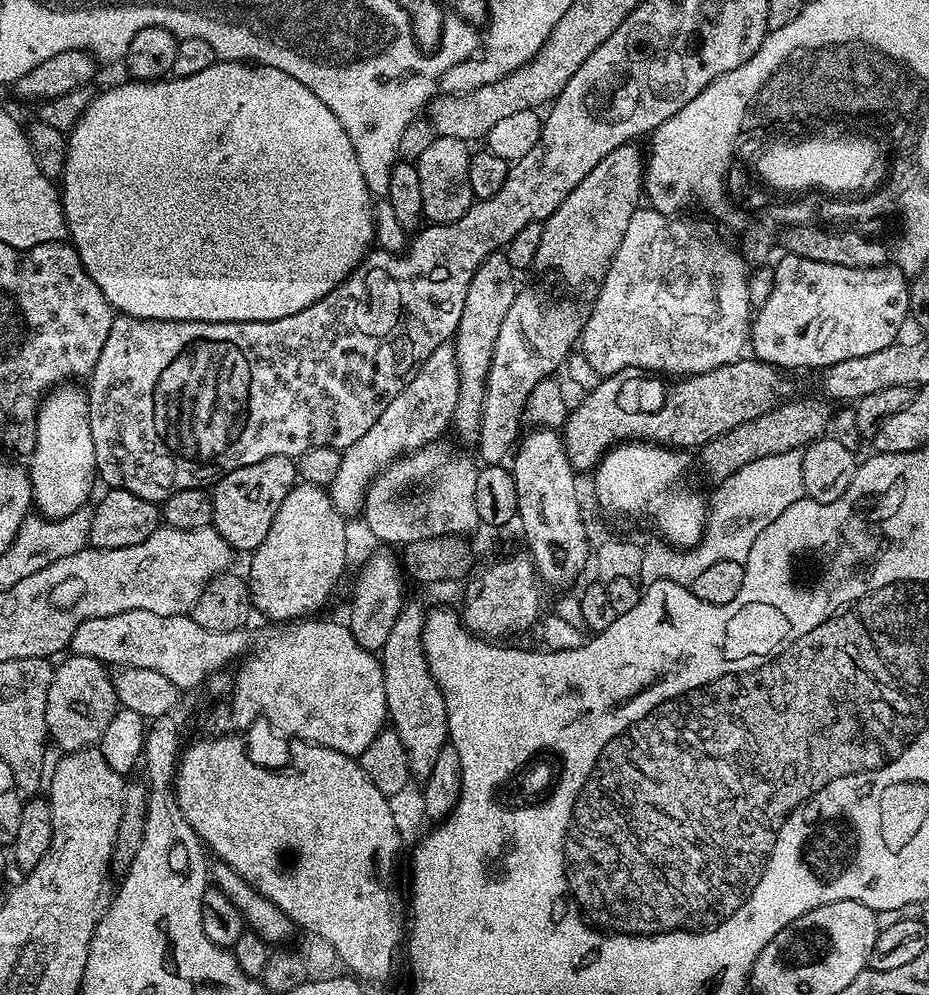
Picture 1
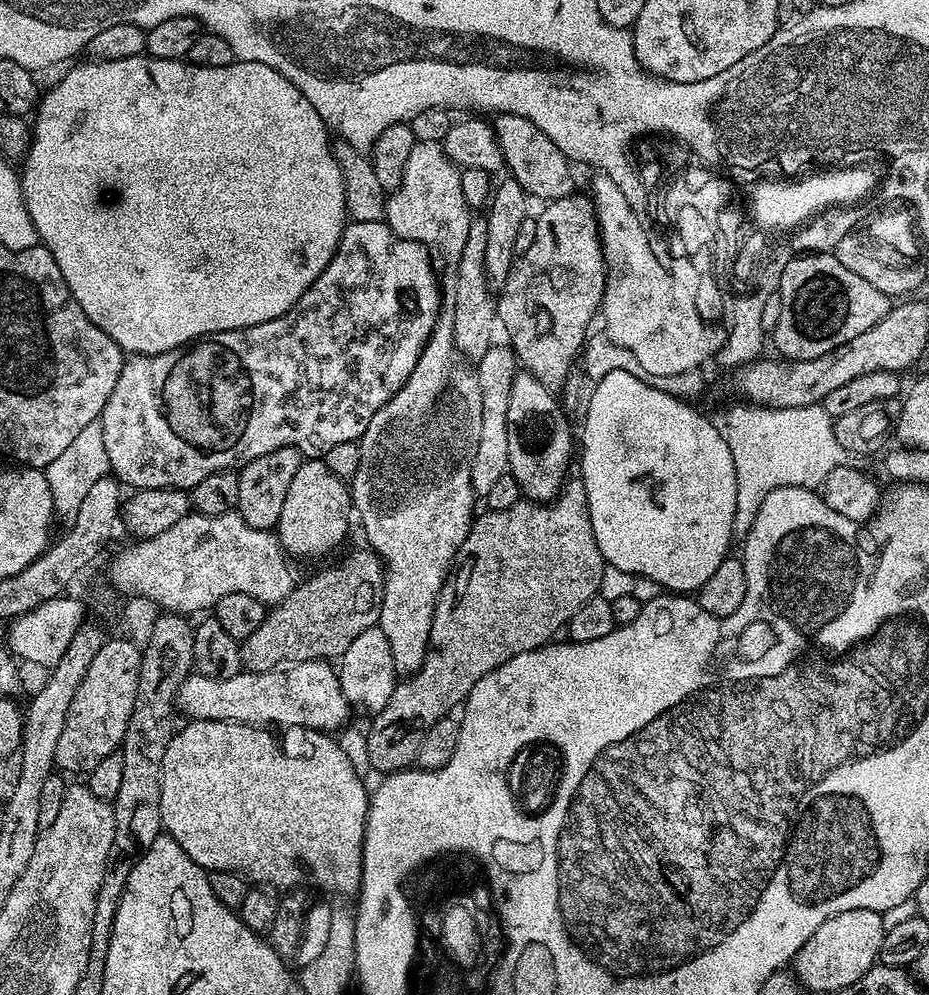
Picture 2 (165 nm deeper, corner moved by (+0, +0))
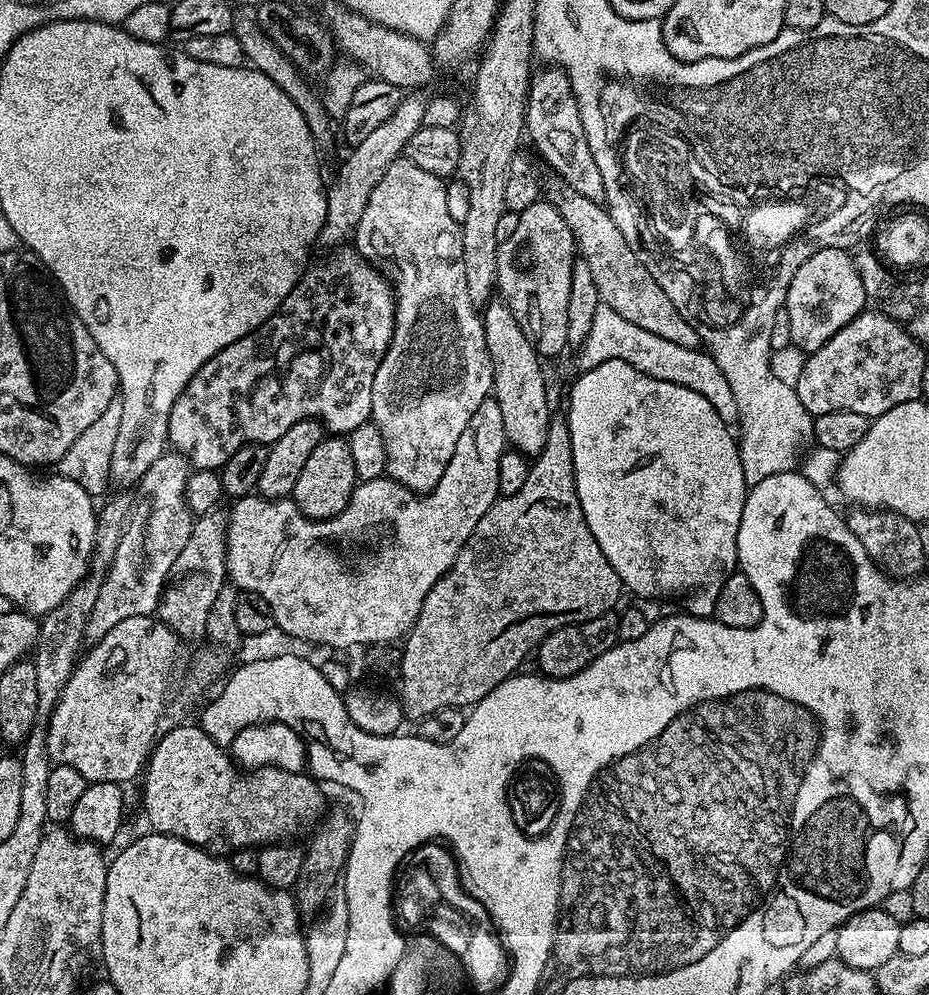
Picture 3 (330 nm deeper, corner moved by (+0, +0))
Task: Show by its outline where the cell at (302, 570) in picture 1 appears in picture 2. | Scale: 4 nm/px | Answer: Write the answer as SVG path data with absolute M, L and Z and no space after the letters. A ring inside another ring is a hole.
M308 458L298 474L294 474L290 490L286 490L286 502L282 502L282 514L274 531L289 557L324 556L347 538L348 519L353 519L353 516L354 505L349 485L339 480L324 465L323 459Z

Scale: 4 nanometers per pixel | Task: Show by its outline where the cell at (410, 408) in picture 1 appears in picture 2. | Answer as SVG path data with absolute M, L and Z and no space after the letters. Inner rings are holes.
M473 219L470 234L466 234L466 242L458 250L460 261L456 264L456 277L452 280L452 321L454 322L454 342L469 361L479 362L494 347L492 327L497 327L496 300L494 289L486 278L486 219Z

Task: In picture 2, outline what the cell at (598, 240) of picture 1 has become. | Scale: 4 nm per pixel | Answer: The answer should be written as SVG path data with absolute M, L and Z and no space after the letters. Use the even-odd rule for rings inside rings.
M587 195L563 196L541 208L530 250L515 257L510 278L499 289L496 318L508 335L507 343L516 353L519 367L559 393L573 375L572 363L581 355L592 319L601 311L606 261L596 206Z

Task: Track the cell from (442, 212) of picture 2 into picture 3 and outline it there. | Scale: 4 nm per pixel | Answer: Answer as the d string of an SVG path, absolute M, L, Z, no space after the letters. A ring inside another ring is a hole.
M401 158L389 166L386 174L382 174L382 182L370 190L370 198L366 202L366 210L362 210L362 218L356 227L354 247L361 252L367 260L375 261L377 265L386 269L387 279L390 281L392 291L396 297L396 321L394 322L394 335L378 370L374 374L372 387L372 419L371 423L382 434L382 442L386 446L386 466L384 471L389 480L397 480L403 488L417 494L429 492L442 478L450 458L454 454L454 446L458 446L458 438L462 438L462 430L474 418L474 410L482 406L482 402L492 390L492 363L490 354L486 350L486 334L481 313L470 302L470 289L466 286L466 266L464 265L464 251L462 250L462 225L450 218L450 209L446 206L446 183L443 179L435 177L429 171L421 170L414 162Z

